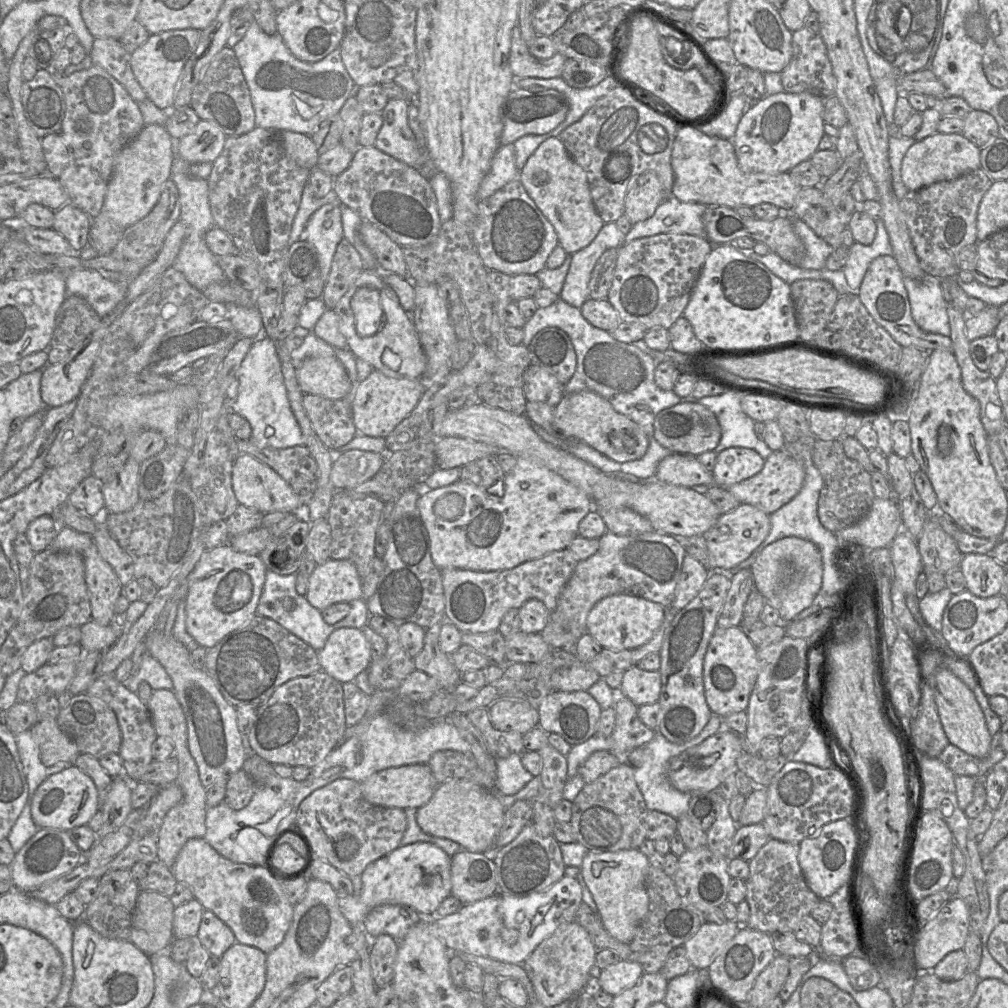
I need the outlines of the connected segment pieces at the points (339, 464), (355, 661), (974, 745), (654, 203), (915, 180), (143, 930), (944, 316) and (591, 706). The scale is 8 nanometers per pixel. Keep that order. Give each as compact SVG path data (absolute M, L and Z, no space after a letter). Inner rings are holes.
M348 450L342 453L332 465L330 481L336 490L352 489L370 480L384 462L383 455L363 450Z
M342 627L329 635L318 660L322 671L345 683L367 669L372 657L362 629Z
M943 668L935 673L933 691L937 712L949 742L974 757L985 757L990 750L992 735L973 691L954 673Z
M646 171L629 184L625 197L625 214L634 225L652 217L664 201L662 184L654 171Z
M935 133L908 149L902 161L901 178L908 191L917 191L937 182L954 180L980 166L980 149L962 134Z
M141 891L133 912L130 941L151 956L170 946L174 905L170 897L156 891Z
M927 275L920 280L904 277L904 286L916 325L924 332L949 337L951 331L942 280Z
M552 691L538 707L539 726L547 733L559 734L571 746L581 744L597 733L602 708L587 691Z

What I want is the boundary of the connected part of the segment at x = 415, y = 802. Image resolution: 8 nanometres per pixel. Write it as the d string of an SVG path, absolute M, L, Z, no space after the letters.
M410 764L373 773L361 783L364 799L372 805L389 808L420 808L432 797L439 785L427 764Z

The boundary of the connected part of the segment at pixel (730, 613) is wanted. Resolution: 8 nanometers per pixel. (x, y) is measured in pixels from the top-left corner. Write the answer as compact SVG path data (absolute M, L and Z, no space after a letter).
M750 568L742 569L732 576L723 608L717 620L718 628L740 625L743 620L745 603L754 589L754 576Z

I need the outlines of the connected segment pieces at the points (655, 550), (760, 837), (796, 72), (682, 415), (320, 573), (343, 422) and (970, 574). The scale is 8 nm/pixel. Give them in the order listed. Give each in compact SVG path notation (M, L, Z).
M606 531L599 538L599 549L591 557L578 561L563 588L556 609L540 632L552 650L573 650L577 640L587 632L587 616L601 599L614 594L631 594L670 607L687 552L681 540L656 531L632 536L618 536Z
M762 823L738 825L726 858L749 861L769 839L770 836Z
M801 28L792 34L792 58L789 64L780 73L785 92L807 92L823 100L835 95L836 79L828 57L826 45L819 33L808 28Z
M683 402L660 411L654 420L655 439L672 453L698 456L714 451L721 439L721 427L715 414L706 406Z
M328 559L308 577L307 601L322 611L335 603L362 599L362 579L349 560Z
M304 394L303 406L312 427L328 449L337 449L356 434L351 404L346 399L332 400L316 394Z
M989 554L963 555L959 568L965 577L966 589L972 594L982 598L1000 594L1006 570Z

